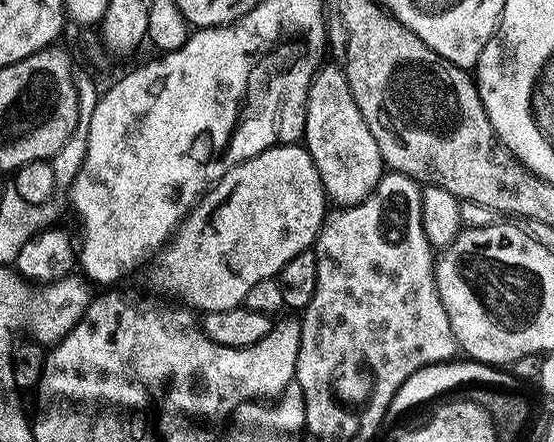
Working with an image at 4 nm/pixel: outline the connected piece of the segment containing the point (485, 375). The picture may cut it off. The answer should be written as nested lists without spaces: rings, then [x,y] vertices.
[[[460,360],[427,365],[414,371],[414,375],[410,375],[410,379],[406,379],[406,383],[402,383],[402,387],[394,395],[388,408],[387,420],[396,425],[404,425],[407,421],[419,422],[425,415],[431,414],[437,407],[449,401],[470,399],[475,394],[486,394],[489,390],[508,391],[513,388],[511,385],[514,377],[511,372],[495,365],[486,365],[483,361]]]

